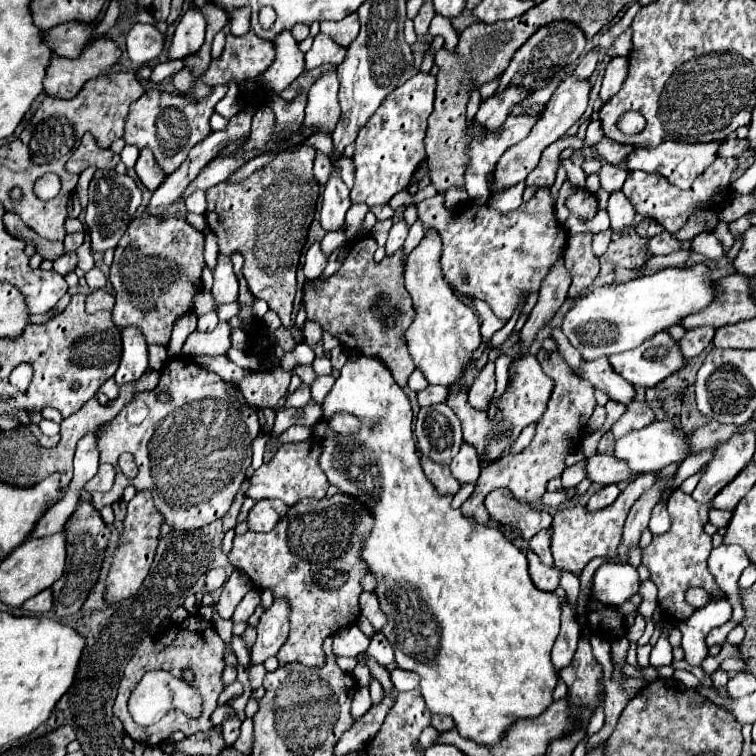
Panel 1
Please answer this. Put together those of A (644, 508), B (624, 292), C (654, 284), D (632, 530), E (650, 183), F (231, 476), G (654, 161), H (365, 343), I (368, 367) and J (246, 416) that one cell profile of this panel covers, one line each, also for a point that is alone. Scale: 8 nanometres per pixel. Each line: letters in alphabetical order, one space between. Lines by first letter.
A D
B C
E
F J
G
H
I

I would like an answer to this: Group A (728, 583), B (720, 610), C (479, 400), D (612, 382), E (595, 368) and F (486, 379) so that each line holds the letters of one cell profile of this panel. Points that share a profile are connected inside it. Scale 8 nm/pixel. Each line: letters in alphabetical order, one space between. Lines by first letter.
A
B
C F
D E

